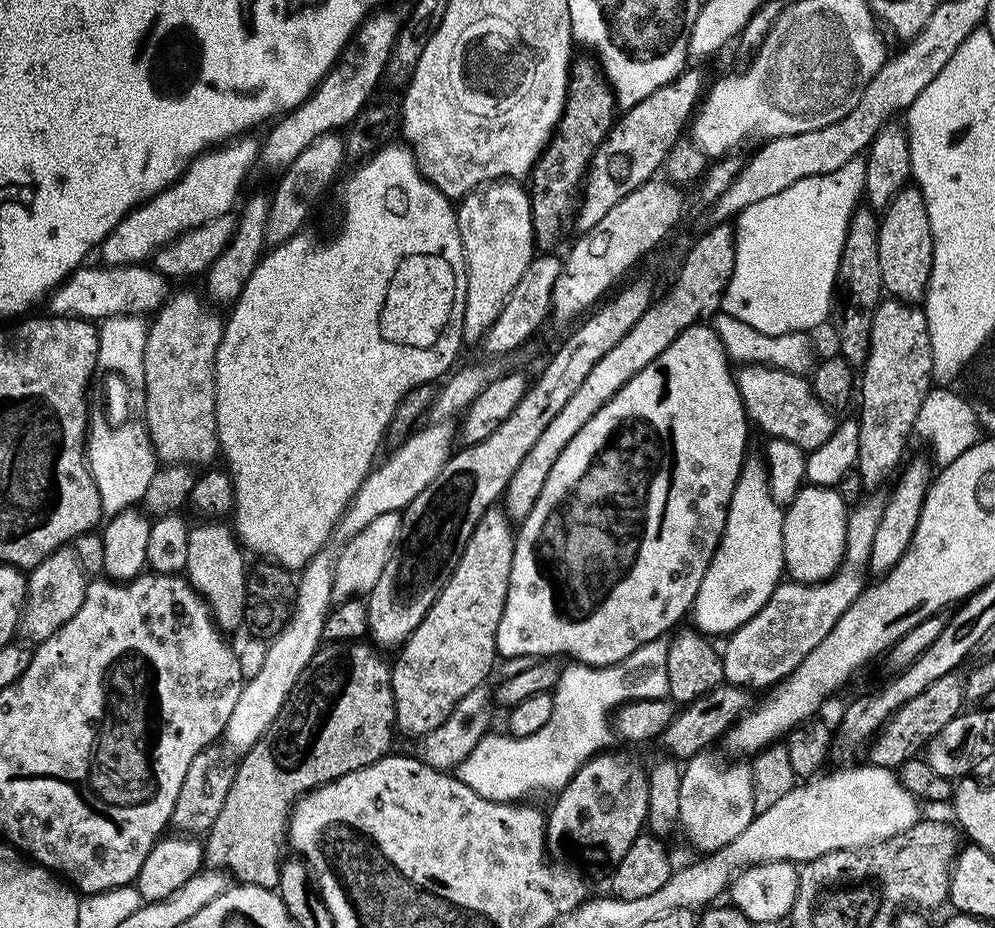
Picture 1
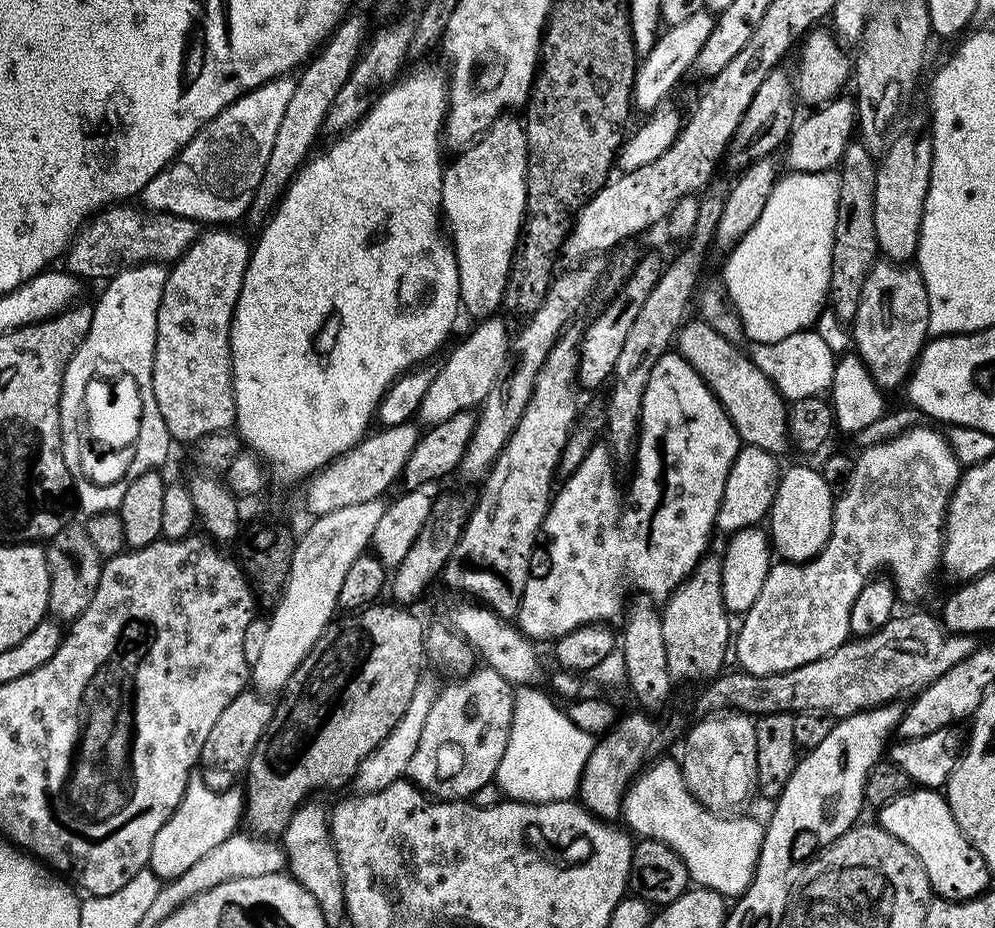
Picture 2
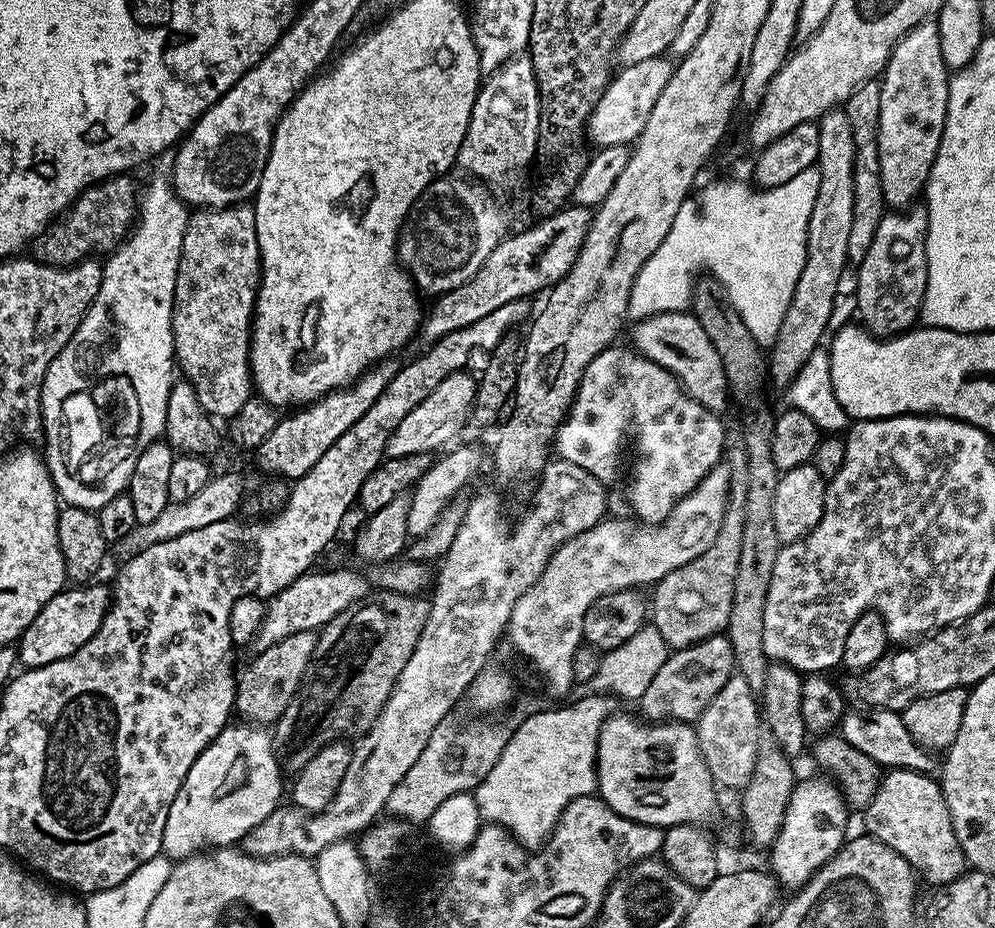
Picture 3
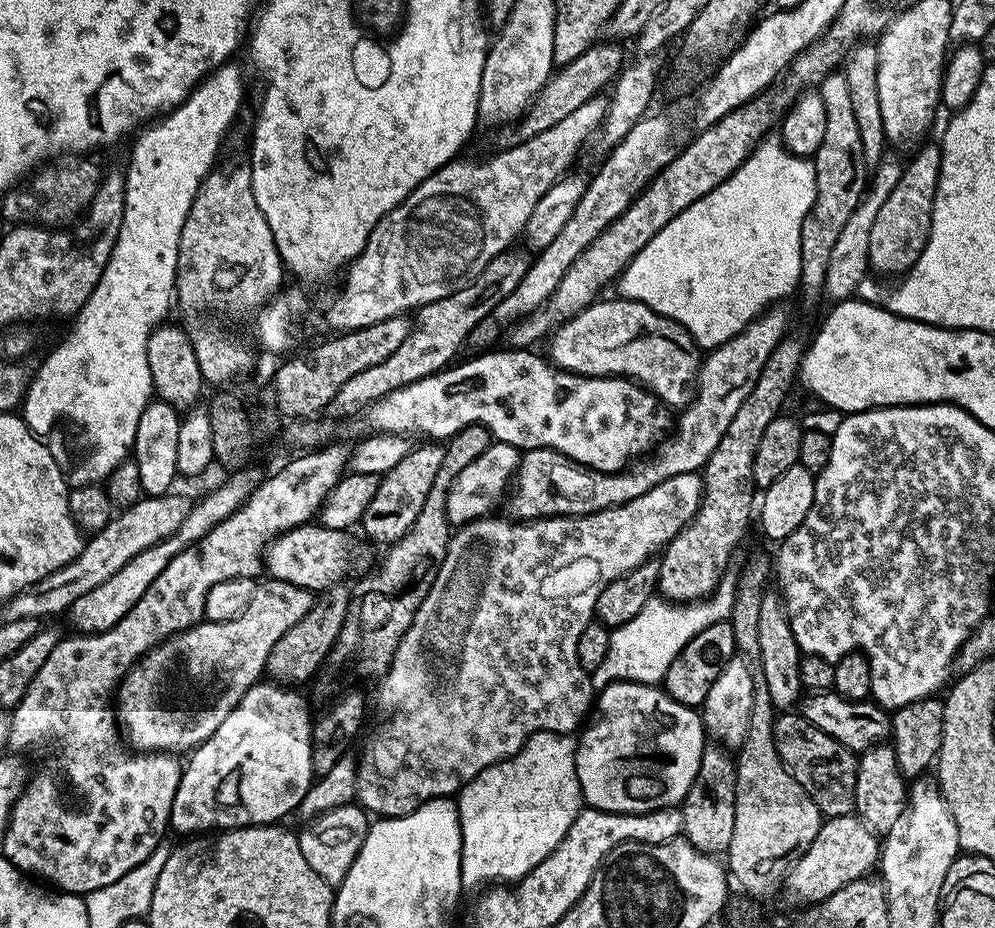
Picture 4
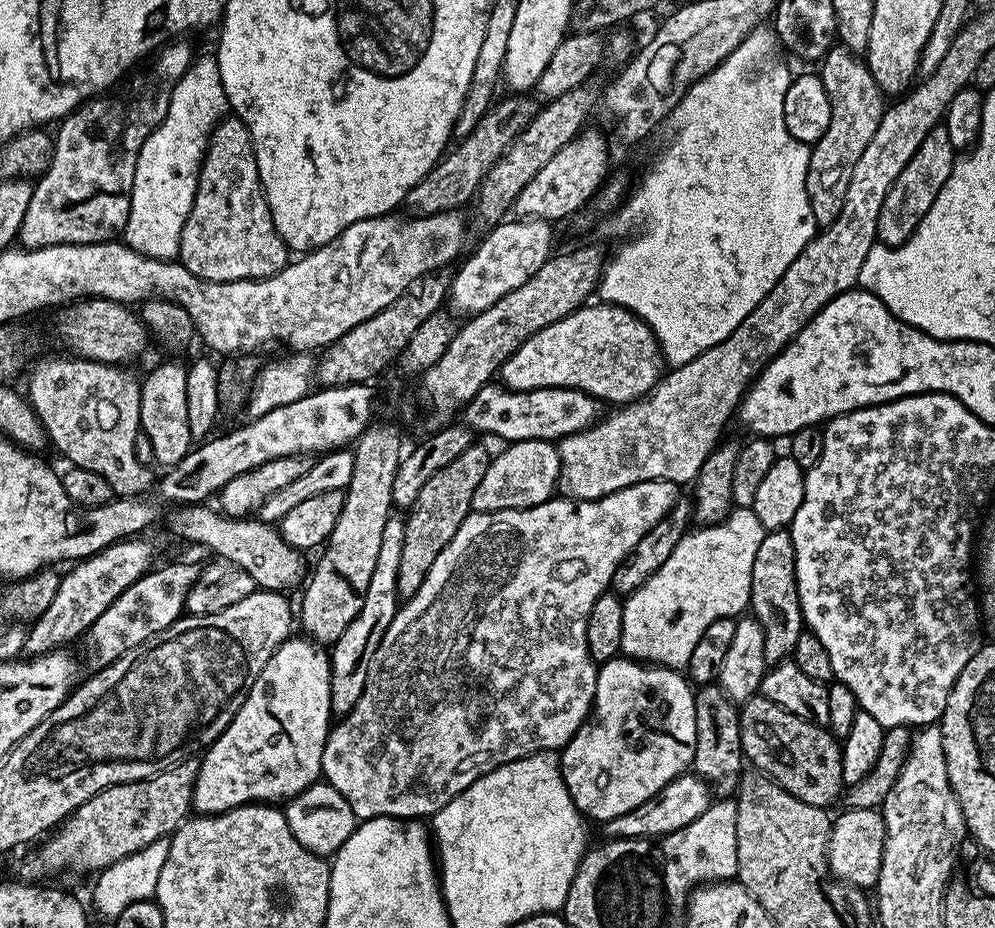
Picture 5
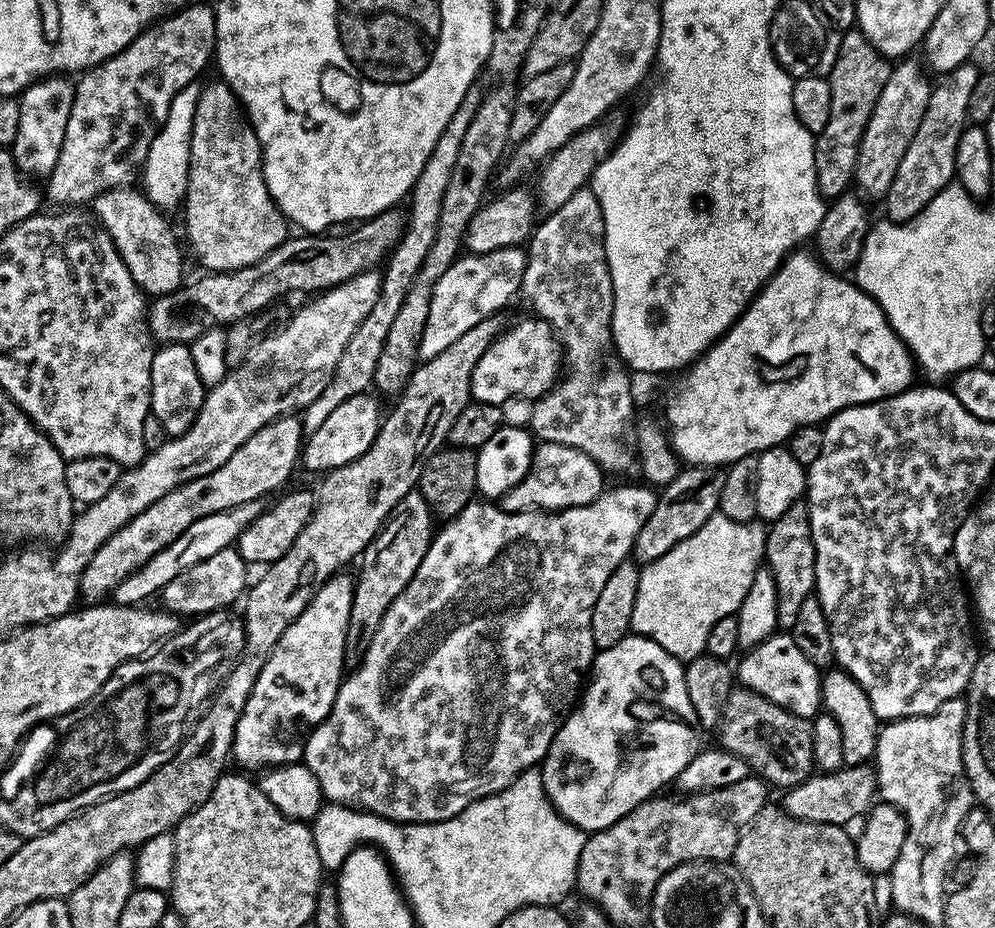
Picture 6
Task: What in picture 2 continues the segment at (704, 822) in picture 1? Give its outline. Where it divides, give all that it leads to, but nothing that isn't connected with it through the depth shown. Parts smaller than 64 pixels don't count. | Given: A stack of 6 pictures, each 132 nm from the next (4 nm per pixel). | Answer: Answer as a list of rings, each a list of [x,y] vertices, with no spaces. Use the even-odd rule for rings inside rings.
[[[725,710],[719,714],[697,719],[697,724],[687,729],[683,737],[684,757],[678,763],[690,794],[704,808],[717,814],[736,814],[748,804],[748,799],[756,792],[758,774],[758,742],[756,741],[756,720],[742,712]]]

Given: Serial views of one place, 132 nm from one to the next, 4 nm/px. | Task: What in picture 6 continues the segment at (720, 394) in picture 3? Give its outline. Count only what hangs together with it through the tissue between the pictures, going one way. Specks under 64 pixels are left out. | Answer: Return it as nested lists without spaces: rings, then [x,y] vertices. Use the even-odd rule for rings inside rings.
[[[539,318],[532,320],[520,320],[513,328],[505,327],[501,331],[498,339],[492,343],[478,358],[478,366],[474,366],[474,374],[470,378],[470,390],[472,391],[472,400],[477,404],[498,404],[507,405],[507,400],[512,400],[515,396],[532,396],[539,398],[544,393],[549,392],[552,385],[560,379],[562,375],[562,349],[559,340],[556,339],[556,333],[552,331],[546,321]]]

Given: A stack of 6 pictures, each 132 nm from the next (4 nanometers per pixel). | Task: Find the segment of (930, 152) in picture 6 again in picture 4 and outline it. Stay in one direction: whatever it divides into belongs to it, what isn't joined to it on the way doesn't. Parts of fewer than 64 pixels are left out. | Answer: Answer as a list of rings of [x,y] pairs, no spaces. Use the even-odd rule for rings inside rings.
[[[924,142],[915,149],[912,161],[904,164],[902,178],[898,178],[898,186],[890,190],[890,198],[882,202],[882,210],[878,210],[878,218],[874,218],[874,227],[870,229],[871,271],[881,272],[884,276],[903,277],[918,262],[922,250],[928,241],[932,225],[932,207],[938,190],[938,178],[942,170],[942,154],[939,143]]]

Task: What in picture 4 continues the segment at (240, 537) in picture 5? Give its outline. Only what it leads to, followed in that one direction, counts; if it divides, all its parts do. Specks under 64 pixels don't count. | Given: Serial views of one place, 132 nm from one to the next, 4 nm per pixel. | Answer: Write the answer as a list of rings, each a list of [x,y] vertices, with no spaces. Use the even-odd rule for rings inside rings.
[[[316,522],[283,532],[269,544],[264,553],[264,568],[271,579],[302,586],[313,594],[339,585],[343,576],[348,576],[355,568],[364,568],[367,564],[368,552],[362,545],[356,544],[352,534],[330,530]]]

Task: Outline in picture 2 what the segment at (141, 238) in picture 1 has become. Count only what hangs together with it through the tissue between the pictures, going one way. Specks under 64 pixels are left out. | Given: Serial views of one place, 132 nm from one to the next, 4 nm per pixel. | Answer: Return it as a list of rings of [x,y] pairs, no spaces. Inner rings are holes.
[[[291,75],[280,76],[222,109],[145,186],[143,207],[198,220],[204,226],[224,226],[232,222],[228,220],[243,221],[258,190],[258,182],[262,182],[262,174],[266,174],[266,162],[270,162],[270,150],[274,150],[274,138],[278,138],[278,126],[294,95],[295,85]]]

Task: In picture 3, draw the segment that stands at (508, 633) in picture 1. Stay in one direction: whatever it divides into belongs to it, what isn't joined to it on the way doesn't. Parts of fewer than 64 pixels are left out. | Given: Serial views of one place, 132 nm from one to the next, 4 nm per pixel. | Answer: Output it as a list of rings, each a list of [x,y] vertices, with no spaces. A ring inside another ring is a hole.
[[[627,347],[602,350],[602,354],[598,354],[590,366],[586,366],[572,406],[556,431],[554,452],[559,459],[574,462],[574,466],[582,466],[582,470],[603,481],[616,468],[616,459],[620,456],[620,439],[624,432],[633,428],[636,431],[636,465],[632,468],[632,508],[636,511],[635,519],[646,524],[661,524],[676,501],[690,494],[690,490],[702,482],[706,473],[715,464],[721,463],[724,424],[717,413],[706,410],[706,406],[690,398],[675,376],[645,359],[635,347]]]

